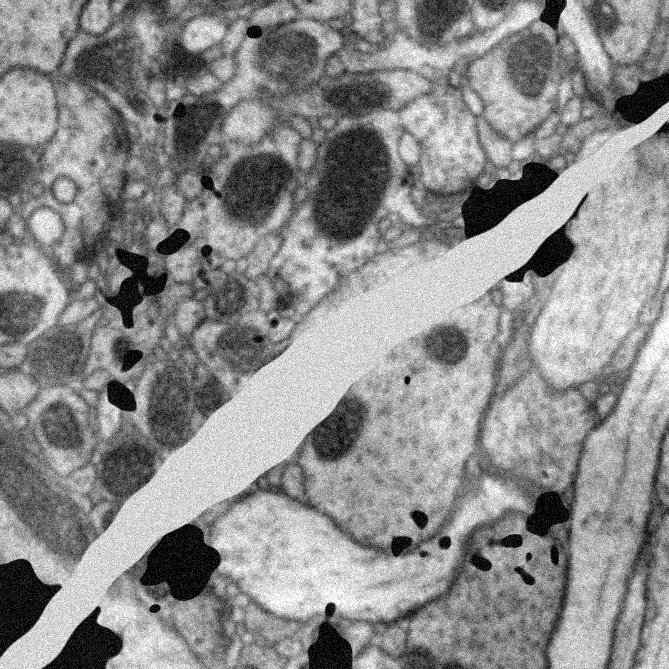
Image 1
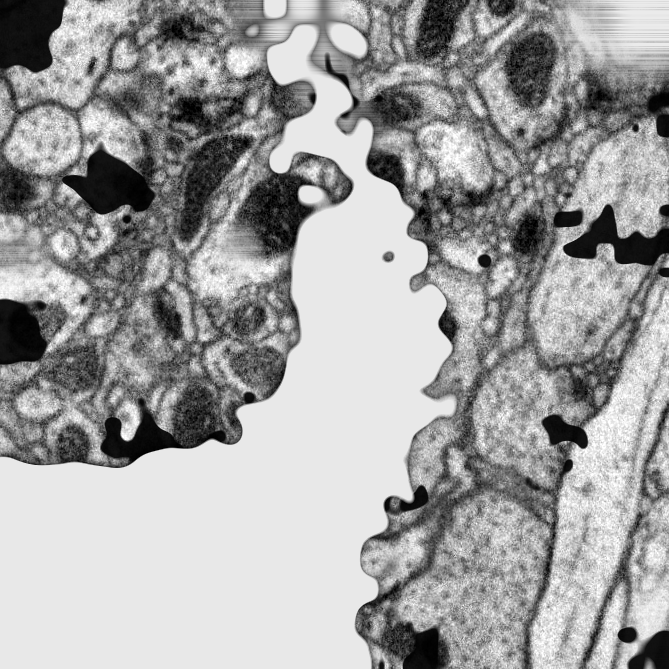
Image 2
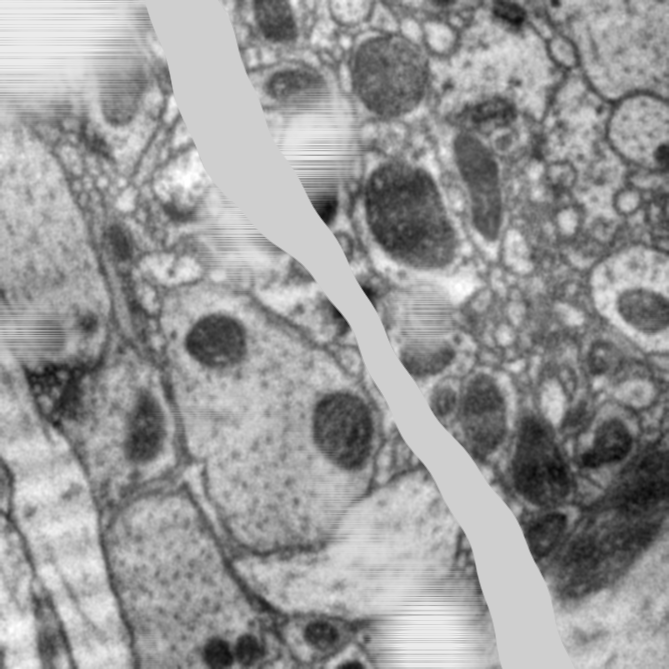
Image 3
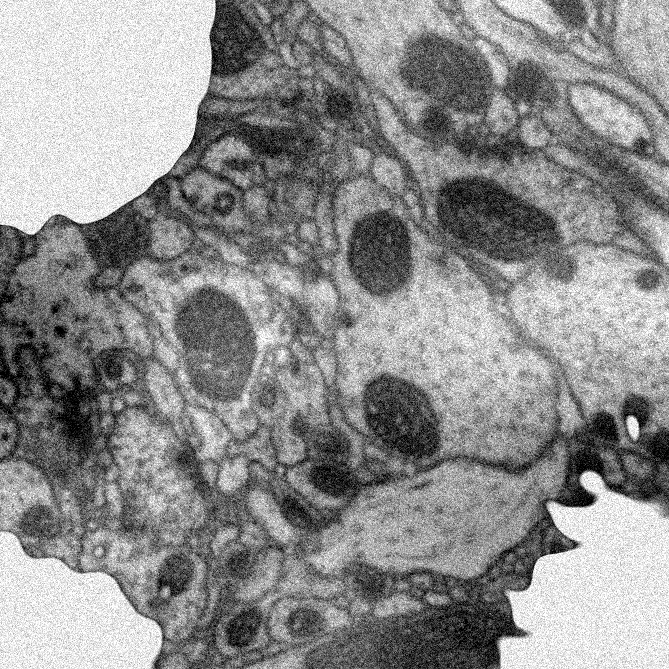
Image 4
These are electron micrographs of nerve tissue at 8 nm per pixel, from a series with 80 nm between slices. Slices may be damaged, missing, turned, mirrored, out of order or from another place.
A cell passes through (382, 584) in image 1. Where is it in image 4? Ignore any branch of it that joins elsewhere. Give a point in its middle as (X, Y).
(456, 519)

